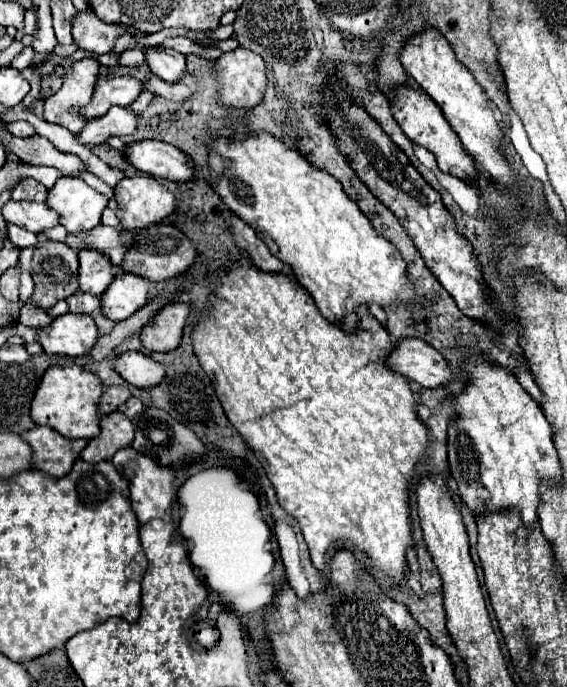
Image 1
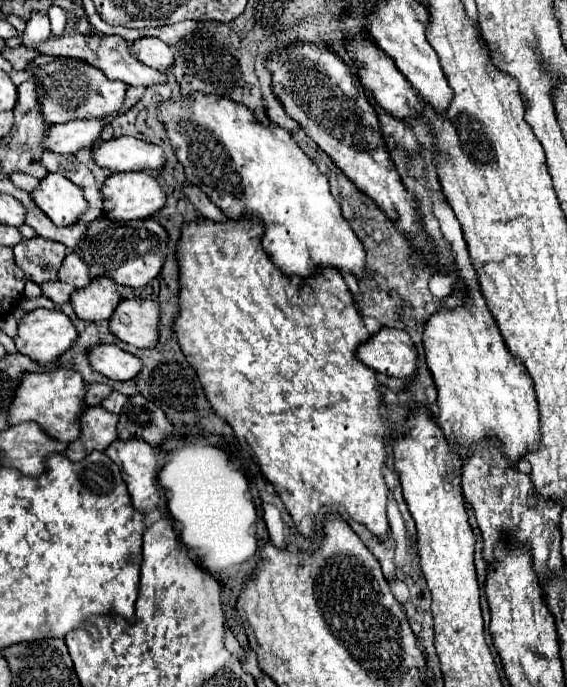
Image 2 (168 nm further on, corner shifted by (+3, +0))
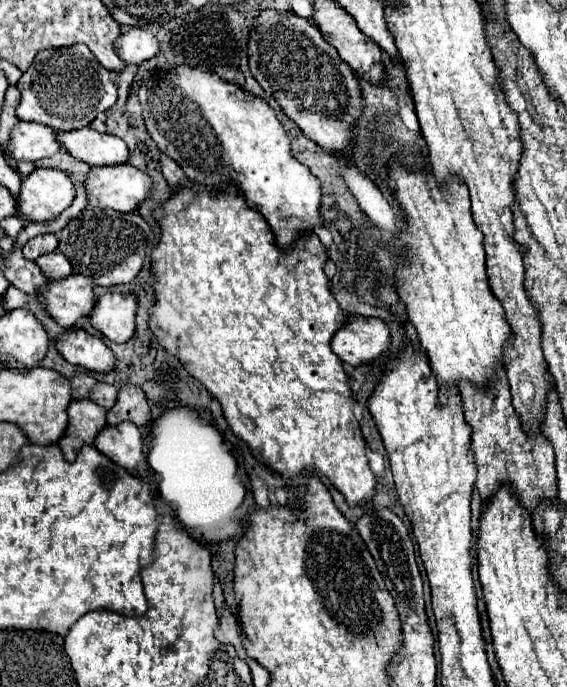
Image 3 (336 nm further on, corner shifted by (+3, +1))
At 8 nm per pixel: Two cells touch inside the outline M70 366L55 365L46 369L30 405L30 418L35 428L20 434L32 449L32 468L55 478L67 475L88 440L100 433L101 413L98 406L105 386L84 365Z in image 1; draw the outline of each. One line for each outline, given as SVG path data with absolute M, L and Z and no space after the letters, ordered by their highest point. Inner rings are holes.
M82 365L51 366L46 369L30 405L30 418L35 425L46 425L68 439L92 439L100 433L101 413L98 410L105 386Z
M35 425L20 437L32 449L32 468L55 478L71 471L74 461L88 444L86 439L68 439L46 425Z

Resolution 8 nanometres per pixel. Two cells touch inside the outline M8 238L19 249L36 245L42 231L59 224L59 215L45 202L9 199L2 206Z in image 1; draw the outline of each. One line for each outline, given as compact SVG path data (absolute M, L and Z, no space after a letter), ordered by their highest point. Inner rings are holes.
M11 198L2 206L2 216L7 224L17 225L39 236L42 231L59 224L59 215L45 202Z
M7 224L8 238L12 241L13 245L19 247L19 249L25 249L36 245L39 235L27 231L27 229L21 229L17 225Z

